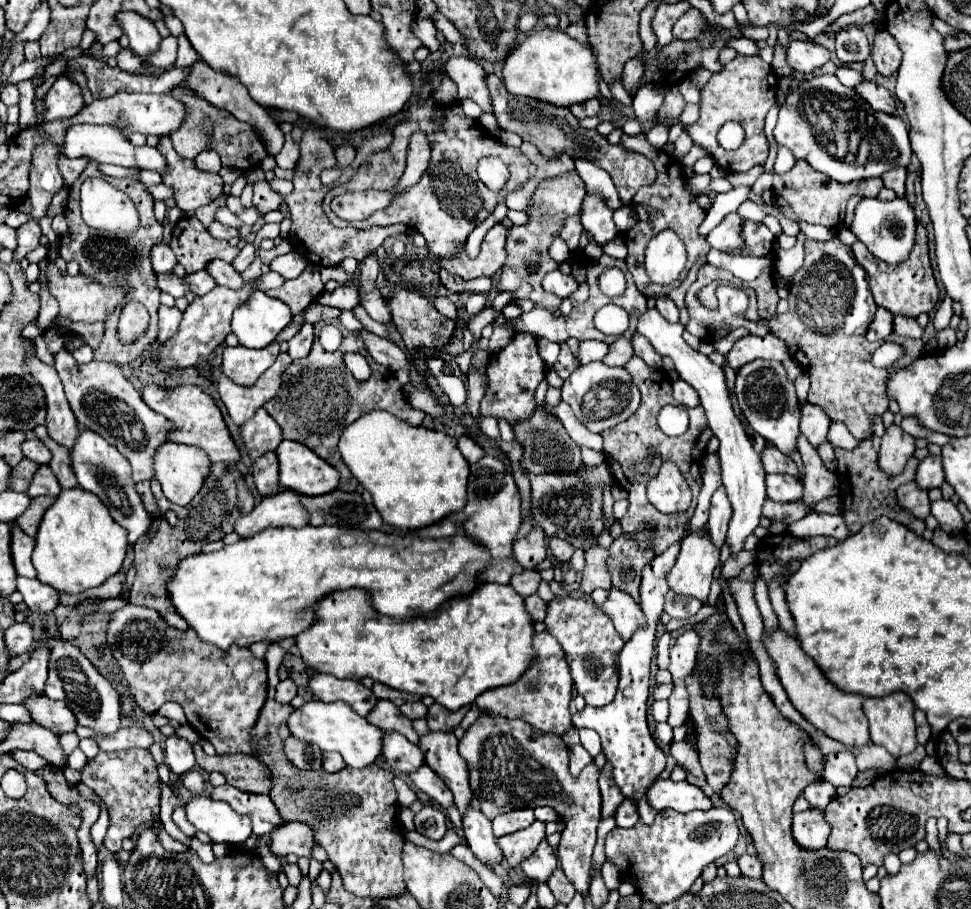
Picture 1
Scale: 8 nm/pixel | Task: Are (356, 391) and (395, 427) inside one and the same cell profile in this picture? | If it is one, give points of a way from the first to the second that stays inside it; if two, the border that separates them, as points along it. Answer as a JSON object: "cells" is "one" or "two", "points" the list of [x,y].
{"cells":"two","points":[[358,420],[367,412],[383,409],[393,414],[393,416],[401,418],[401,420],[406,420],[406,423],[411,423],[415,426]]}

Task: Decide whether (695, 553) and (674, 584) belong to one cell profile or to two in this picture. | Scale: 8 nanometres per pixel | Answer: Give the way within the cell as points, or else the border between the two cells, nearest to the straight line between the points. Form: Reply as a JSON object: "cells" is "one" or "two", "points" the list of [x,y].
{"cells":"one","points":[[685,580]]}

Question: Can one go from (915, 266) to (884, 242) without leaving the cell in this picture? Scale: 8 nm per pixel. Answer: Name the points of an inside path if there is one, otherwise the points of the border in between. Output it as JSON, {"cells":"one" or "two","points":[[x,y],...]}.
{"cells":"two","points":[[858,239],[875,258],[887,264],[898,266],[909,259],[915,247],[918,224]]}

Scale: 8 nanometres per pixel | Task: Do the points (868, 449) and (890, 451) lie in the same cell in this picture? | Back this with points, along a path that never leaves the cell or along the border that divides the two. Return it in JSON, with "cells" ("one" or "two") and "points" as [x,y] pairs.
{"cells":"two","points":[[881,438],[879,466],[882,471],[888,472],[890,475],[900,474],[905,469],[907,460],[914,456]]}

